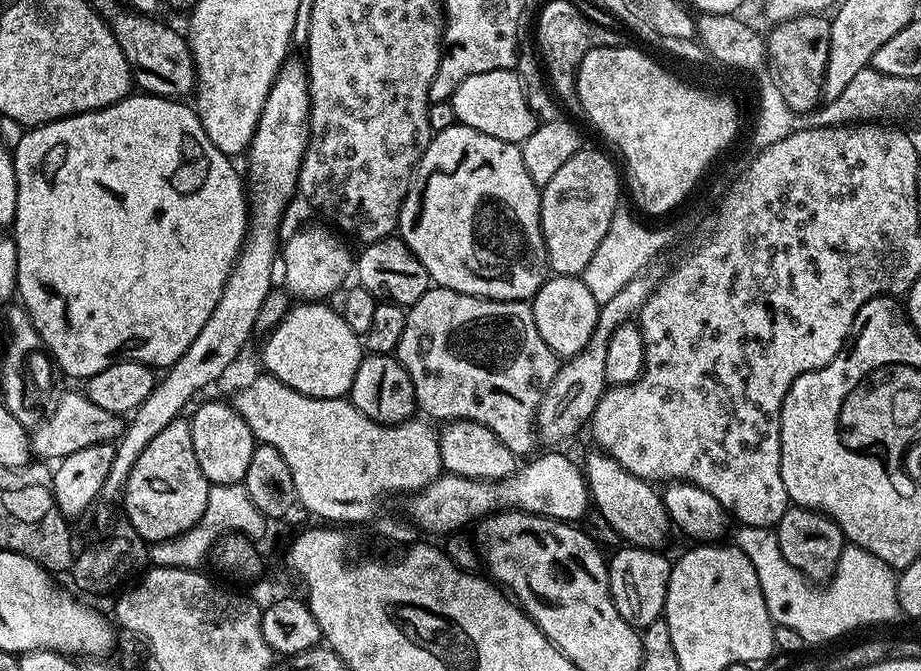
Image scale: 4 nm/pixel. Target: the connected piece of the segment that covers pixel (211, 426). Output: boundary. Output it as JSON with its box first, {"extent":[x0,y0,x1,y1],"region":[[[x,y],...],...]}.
{"extent":[190,400,258,485],"region":[[[208,400],[205,404],[199,404],[195,405],[196,413],[190,416],[190,423],[194,454],[198,454],[198,466],[202,466],[202,474],[208,479],[209,485],[241,483],[250,466],[252,452],[258,445],[256,437],[231,403]]]}

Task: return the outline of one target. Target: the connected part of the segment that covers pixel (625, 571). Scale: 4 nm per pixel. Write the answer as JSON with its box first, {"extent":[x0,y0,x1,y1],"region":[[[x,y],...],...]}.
{"extent":[607,546,672,630],"region":[[[624,546],[607,561],[608,585],[612,591],[612,601],[622,614],[625,622],[643,630],[647,624],[661,619],[668,593],[668,579],[672,573],[672,564],[663,556],[663,551],[651,548]]]}

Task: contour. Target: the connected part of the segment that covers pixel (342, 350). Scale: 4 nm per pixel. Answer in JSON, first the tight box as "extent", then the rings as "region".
{"extent":[264,302,362,400],"region":[[[300,302],[289,307],[288,311],[275,321],[272,333],[264,344],[264,368],[269,376],[280,380],[286,386],[307,396],[323,400],[339,400],[347,397],[352,390],[354,374],[362,359],[362,340],[350,326],[346,326],[343,315],[324,302]]]}

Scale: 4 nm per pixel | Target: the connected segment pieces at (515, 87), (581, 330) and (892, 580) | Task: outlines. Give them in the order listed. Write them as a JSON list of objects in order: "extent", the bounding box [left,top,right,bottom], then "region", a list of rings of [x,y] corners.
[{"extent":[450,68,538,144],"region":[[[510,68],[486,70],[486,74],[470,74],[470,78],[462,81],[458,90],[454,90],[450,103],[459,123],[482,134],[490,134],[490,138],[502,138],[502,142],[523,144],[530,134],[534,134],[538,123],[527,104],[527,94],[520,77]]]},{"extent":[530,276,600,358],"region":[[[557,276],[545,280],[530,301],[534,314],[534,326],[542,334],[542,342],[560,358],[573,358],[585,351],[598,322],[600,305],[594,302],[594,294],[586,290],[583,279],[574,276]]]},{"extent":[735,524,901,645],"region":[[[745,524],[737,529],[735,547],[750,558],[750,566],[754,566],[758,574],[758,586],[762,586],[766,610],[770,610],[776,624],[790,626],[790,630],[802,634],[805,645],[836,640],[867,624],[888,624],[896,615],[901,615],[900,599],[896,596],[897,573],[874,554],[855,546],[845,547],[831,579],[821,586],[805,578],[786,562],[786,558],[782,558],[780,543],[772,528]]]}]

